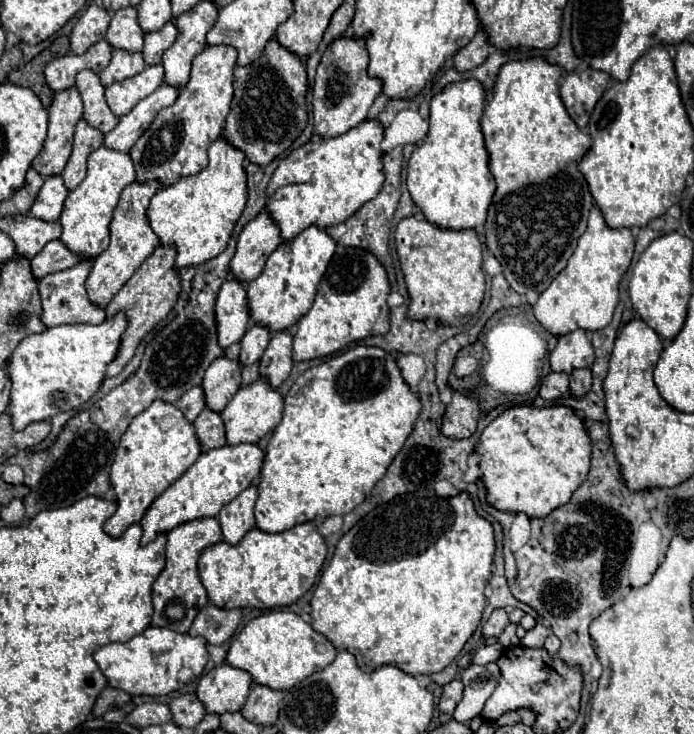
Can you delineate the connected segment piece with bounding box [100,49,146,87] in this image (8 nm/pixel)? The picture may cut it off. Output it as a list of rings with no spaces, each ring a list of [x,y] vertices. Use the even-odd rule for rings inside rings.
[[[122,49],[112,51],[110,65],[100,73],[100,83],[104,87],[110,87],[114,81],[124,81],[128,77],[134,77],[136,73],[144,71],[146,63],[142,59],[142,53],[126,53]]]

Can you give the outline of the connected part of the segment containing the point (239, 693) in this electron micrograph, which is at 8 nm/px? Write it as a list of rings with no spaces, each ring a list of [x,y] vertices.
[[[222,663],[210,669],[198,683],[196,695],[208,713],[240,711],[252,687],[252,675],[244,669]]]

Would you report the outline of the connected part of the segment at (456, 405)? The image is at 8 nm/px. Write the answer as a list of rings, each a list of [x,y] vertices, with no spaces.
[[[454,393],[452,403],[446,407],[442,433],[446,437],[466,439],[476,431],[476,423],[480,419],[480,405],[476,393]]]

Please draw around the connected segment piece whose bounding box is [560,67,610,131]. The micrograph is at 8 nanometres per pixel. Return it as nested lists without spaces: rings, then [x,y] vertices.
[[[586,67],[580,73],[572,71],[564,75],[560,83],[560,97],[566,105],[566,111],[582,131],[586,131],[592,109],[602,93],[608,89],[608,83],[610,75],[592,67]]]

